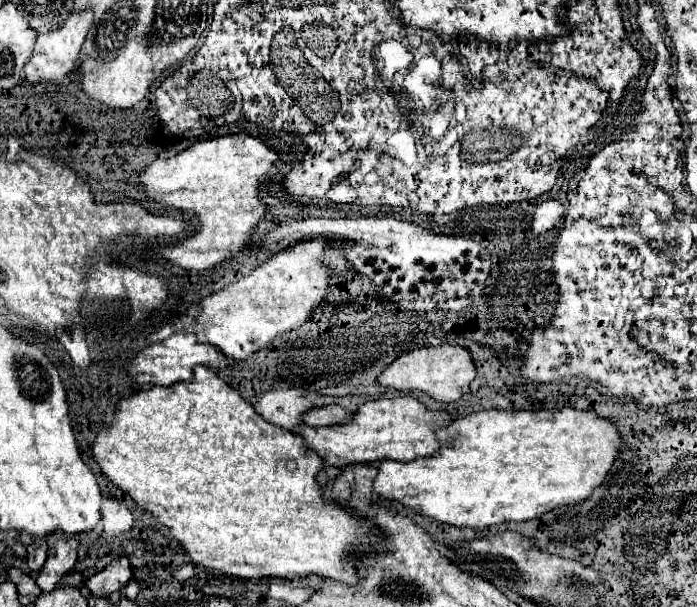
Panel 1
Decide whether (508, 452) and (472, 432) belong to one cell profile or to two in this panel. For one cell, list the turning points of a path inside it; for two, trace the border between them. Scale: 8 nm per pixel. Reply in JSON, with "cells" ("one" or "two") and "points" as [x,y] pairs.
{"cells":"one","points":[[480,441]]}

